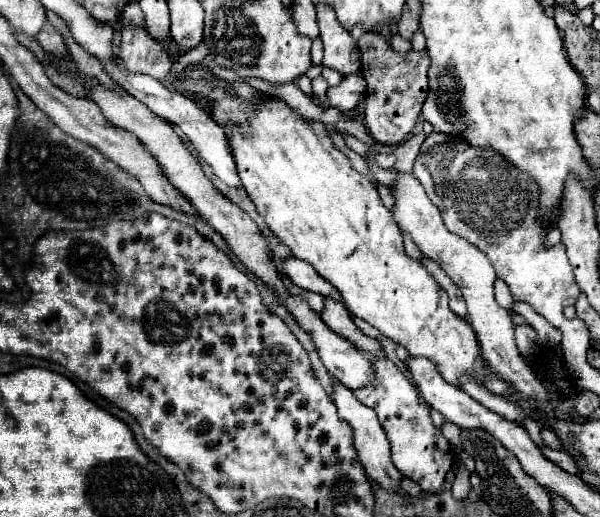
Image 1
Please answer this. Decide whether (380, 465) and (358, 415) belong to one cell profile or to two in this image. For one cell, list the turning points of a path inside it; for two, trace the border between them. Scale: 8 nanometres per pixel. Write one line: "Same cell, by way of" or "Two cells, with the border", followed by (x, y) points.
Same cell, by way of (367, 439)

